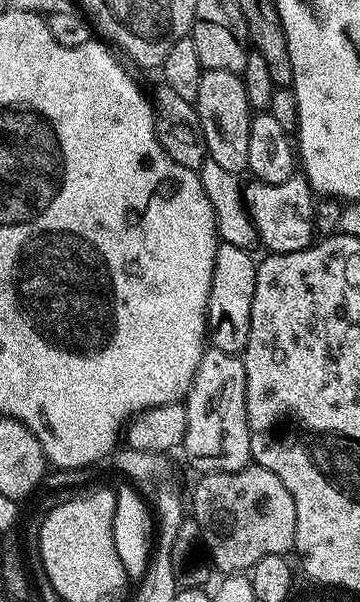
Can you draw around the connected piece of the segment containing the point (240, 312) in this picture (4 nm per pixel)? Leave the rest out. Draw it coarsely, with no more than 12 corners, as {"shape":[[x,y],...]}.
{"shape":[[219,242],[206,302],[210,347],[241,356],[256,259]]}

